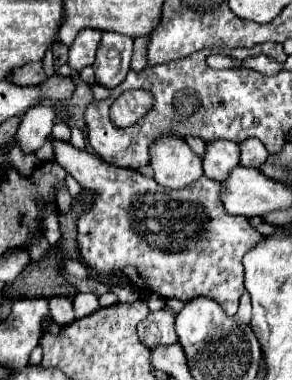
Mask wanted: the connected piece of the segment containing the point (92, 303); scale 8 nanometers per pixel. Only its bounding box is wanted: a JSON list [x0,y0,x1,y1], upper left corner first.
[73,293,99,317]

